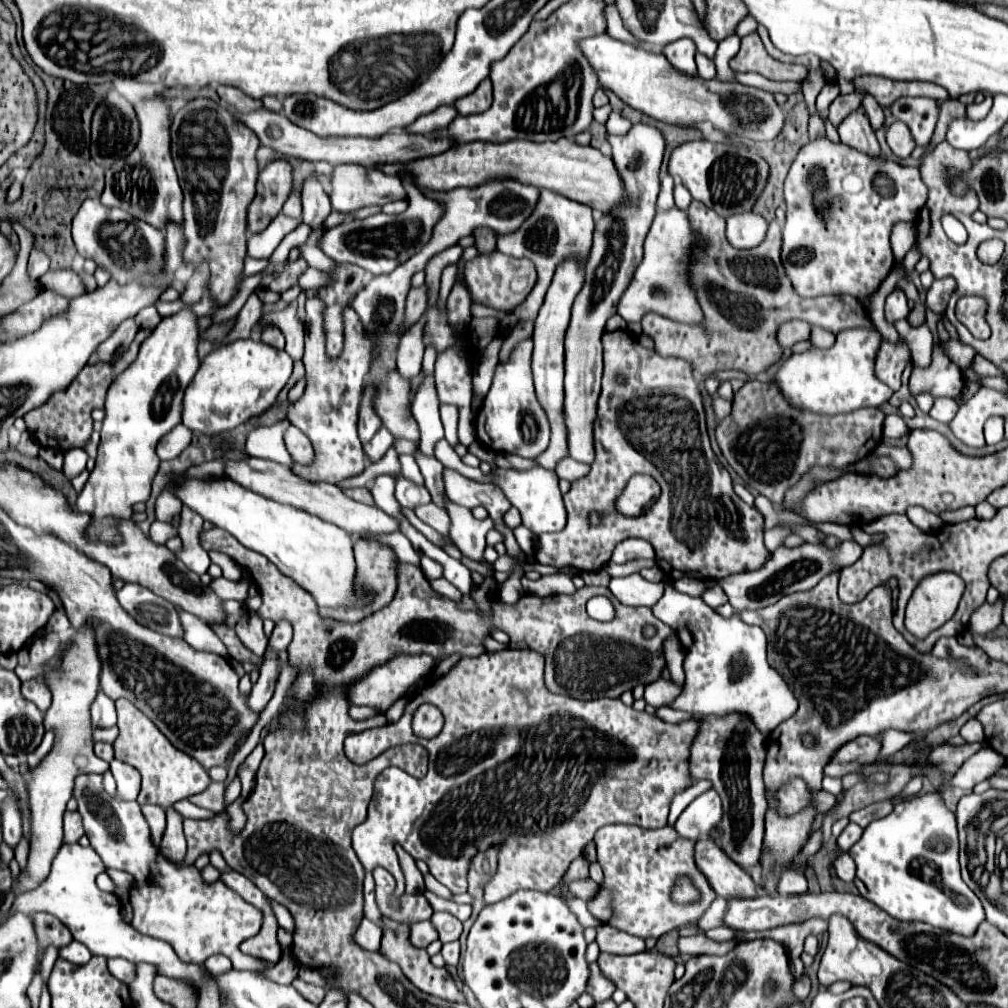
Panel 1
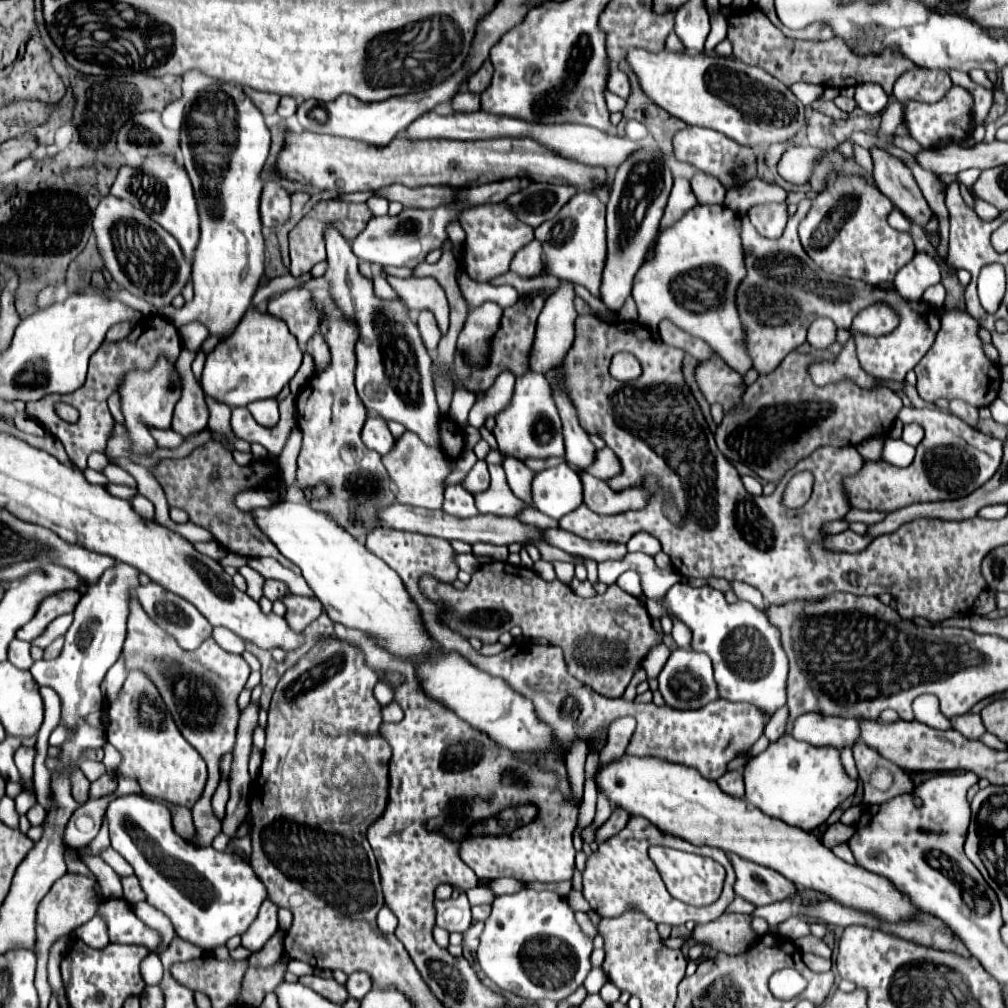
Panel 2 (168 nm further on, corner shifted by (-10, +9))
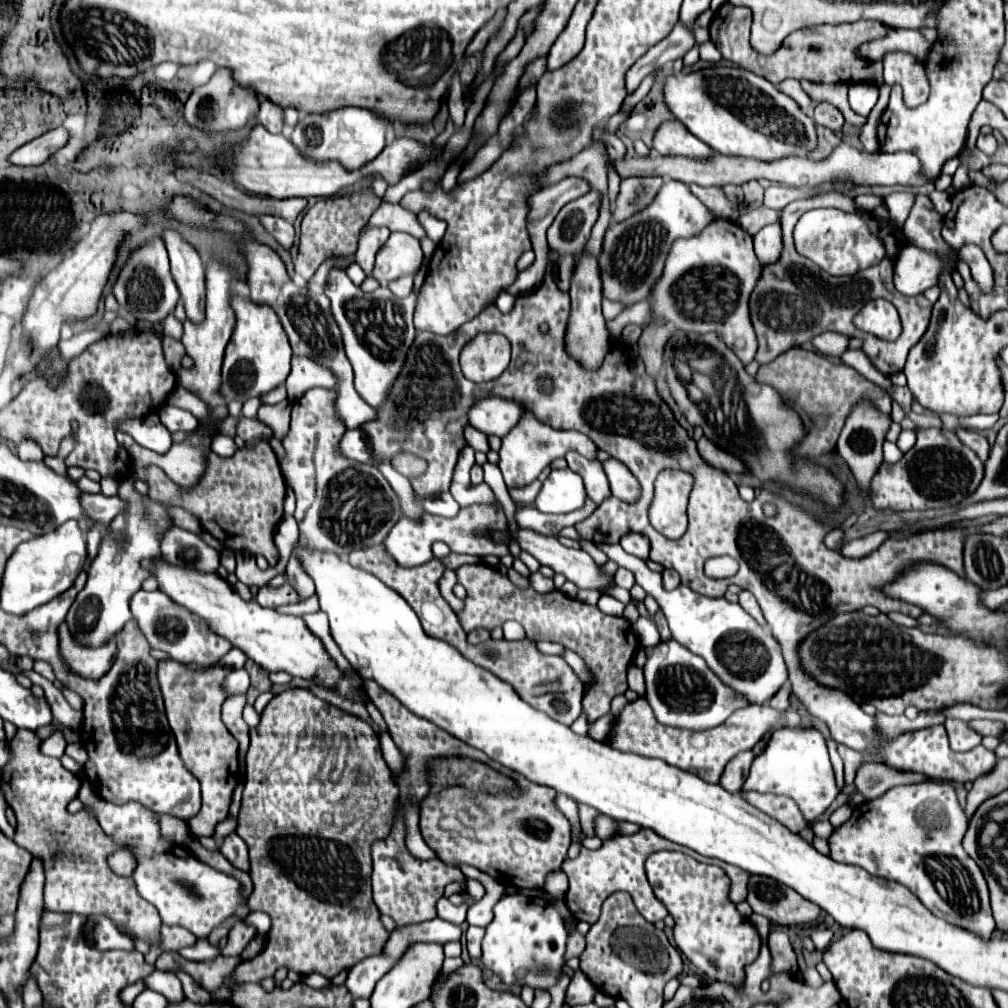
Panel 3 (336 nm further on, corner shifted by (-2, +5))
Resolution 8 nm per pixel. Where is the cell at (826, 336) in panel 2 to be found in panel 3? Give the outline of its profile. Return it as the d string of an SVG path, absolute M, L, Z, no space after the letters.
M821 333L813 339L819 353L829 357L841 357L849 349L849 337L841 333Z

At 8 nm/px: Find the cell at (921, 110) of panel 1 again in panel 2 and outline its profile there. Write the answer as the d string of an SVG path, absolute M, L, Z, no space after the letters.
M913 69L897 79L893 95L901 103L937 103L951 87L953 83L949 73L941 69Z

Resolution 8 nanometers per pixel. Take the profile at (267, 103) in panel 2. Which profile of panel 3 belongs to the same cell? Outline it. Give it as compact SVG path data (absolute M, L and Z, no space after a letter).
M261 97L259 123L265 129L269 129L269 133L281 133L283 131L283 107L281 105L273 105L273 101Z

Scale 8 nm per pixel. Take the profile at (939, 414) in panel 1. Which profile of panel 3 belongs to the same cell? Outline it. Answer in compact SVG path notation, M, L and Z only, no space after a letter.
M963 427L957 429L957 437L961 439L963 445L967 445L969 449L973 449L977 453L977 457L981 457L981 461L985 463L989 457L989 443L983 435L979 435L977 431L967 431Z

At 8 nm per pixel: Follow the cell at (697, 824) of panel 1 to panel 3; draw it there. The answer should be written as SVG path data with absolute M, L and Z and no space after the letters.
M745 751L745 753L739 753L737 757L733 757L733 761L727 763L723 775L721 775L721 785L731 791L731 793L737 793L743 783L745 783L745 777L749 775L749 769L751 769L751 763L755 759L755 753L753 751Z

